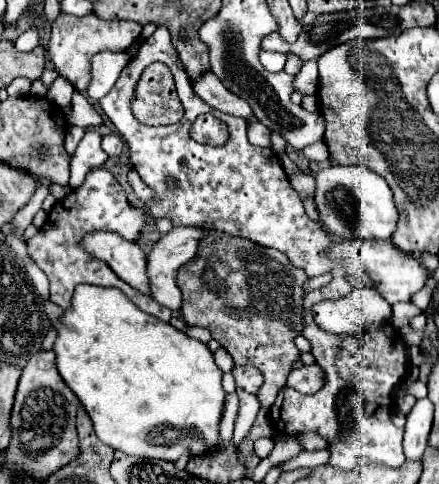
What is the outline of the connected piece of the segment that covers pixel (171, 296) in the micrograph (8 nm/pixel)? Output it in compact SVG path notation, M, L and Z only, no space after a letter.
M175 226L157 244L153 244L153 248L147 256L147 276L149 276L151 298L157 300L161 306L169 306L171 310L181 308L181 290L177 286L177 272L185 262L189 262L195 256L199 238L201 238L201 228Z

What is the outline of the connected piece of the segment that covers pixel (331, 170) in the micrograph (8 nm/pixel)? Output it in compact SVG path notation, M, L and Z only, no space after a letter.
M339 166L321 168L315 172L315 206L321 216L323 228L337 238L353 240L387 240L395 232L397 210L393 204L393 194L387 182L373 170L365 166Z

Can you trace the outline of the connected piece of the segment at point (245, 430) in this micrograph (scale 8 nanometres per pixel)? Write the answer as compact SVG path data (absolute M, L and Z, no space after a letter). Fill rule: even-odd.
M237 390L237 396L239 396L239 414L237 414L237 422L235 422L235 436L233 436L233 442L235 446L239 448L239 443L243 440L243 436L249 434L253 422L255 422L255 416L261 408L259 400L255 394L249 394L245 390Z

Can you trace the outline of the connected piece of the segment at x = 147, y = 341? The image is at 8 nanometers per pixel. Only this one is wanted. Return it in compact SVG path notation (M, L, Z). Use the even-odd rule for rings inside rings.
M79 284L75 288L71 308L63 310L63 316L59 318L59 322L53 324L53 328L57 332L53 352L57 354L59 374L67 382L67 386L77 394L81 404L85 406L87 414L93 420L93 426L95 426L95 432L97 432L99 440L109 444L113 450L121 450L125 454L143 456L143 458L161 458L161 460L177 462L181 454L189 454L189 456L203 454L203 452L207 452L209 448L213 448L219 442L217 426L219 426L221 408L223 408L223 400L225 400L225 392L221 388L223 372L217 368L217 364L213 362L213 354L209 352L209 348L203 342L199 342L195 338L189 338L185 332L179 332L171 324L161 322L161 320L141 312L121 290L117 290L117 288L97 288L97 286L89 286L89 284Z

